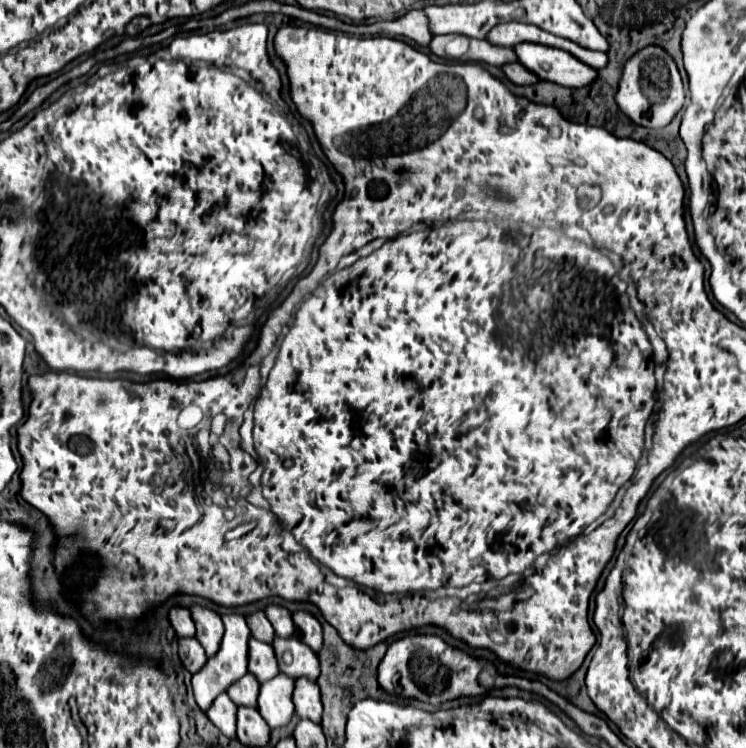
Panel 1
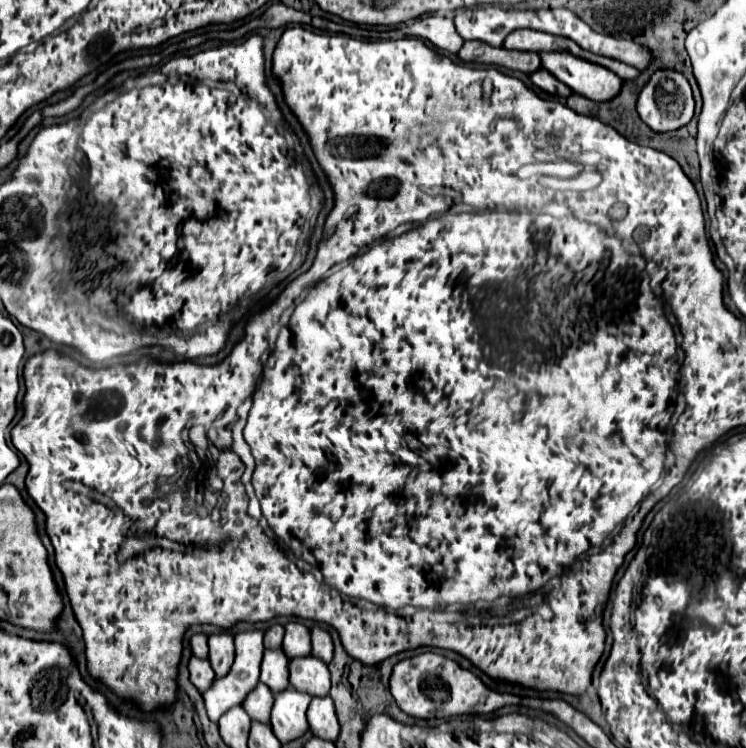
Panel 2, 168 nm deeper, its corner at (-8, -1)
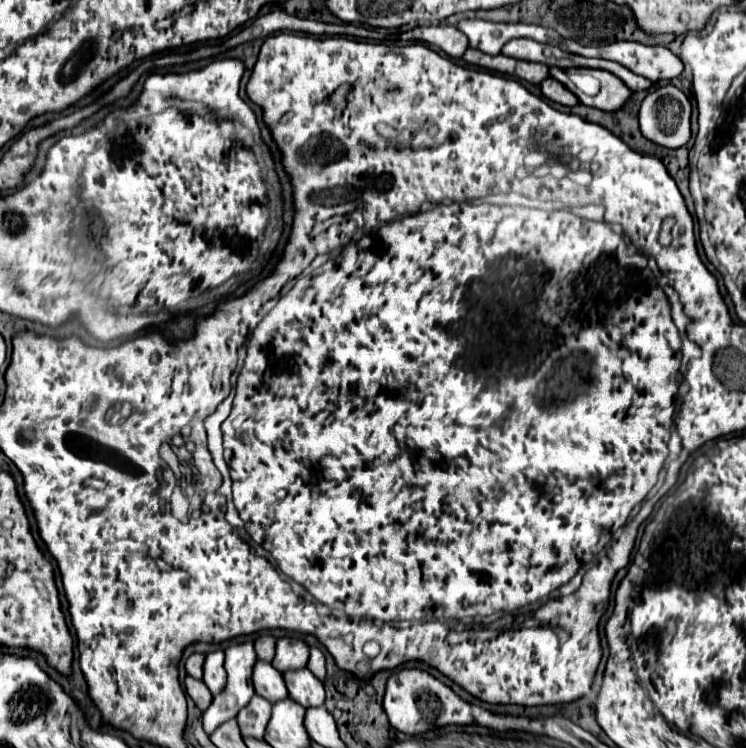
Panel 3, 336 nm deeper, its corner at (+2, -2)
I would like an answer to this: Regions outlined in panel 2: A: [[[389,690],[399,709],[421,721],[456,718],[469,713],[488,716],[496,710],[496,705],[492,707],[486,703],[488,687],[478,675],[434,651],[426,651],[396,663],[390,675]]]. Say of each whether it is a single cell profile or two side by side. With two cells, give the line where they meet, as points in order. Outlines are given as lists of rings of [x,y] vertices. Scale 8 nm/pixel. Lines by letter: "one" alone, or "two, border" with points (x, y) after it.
A: one

